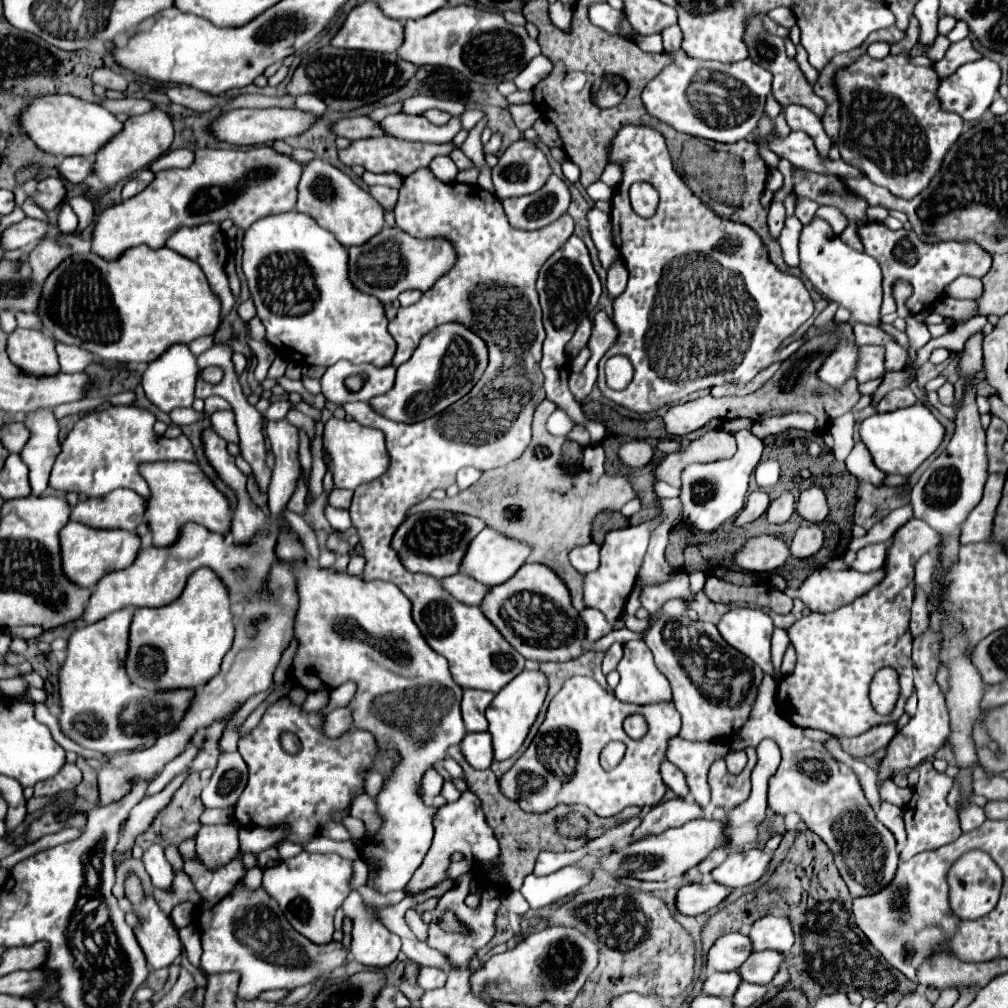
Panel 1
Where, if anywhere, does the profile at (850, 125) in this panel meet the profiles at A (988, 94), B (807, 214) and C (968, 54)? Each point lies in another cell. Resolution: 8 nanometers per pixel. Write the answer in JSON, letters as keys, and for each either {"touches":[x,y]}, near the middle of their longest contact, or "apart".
{"A":{"touches":[942,107]},"B":"apart","C":{"touches":[935,71]}}

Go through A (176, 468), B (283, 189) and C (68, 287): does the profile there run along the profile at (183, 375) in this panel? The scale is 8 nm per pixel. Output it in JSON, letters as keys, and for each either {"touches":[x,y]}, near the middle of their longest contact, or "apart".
{"A":"apart","B":"apart","C":{"touches":[165,350]}}

